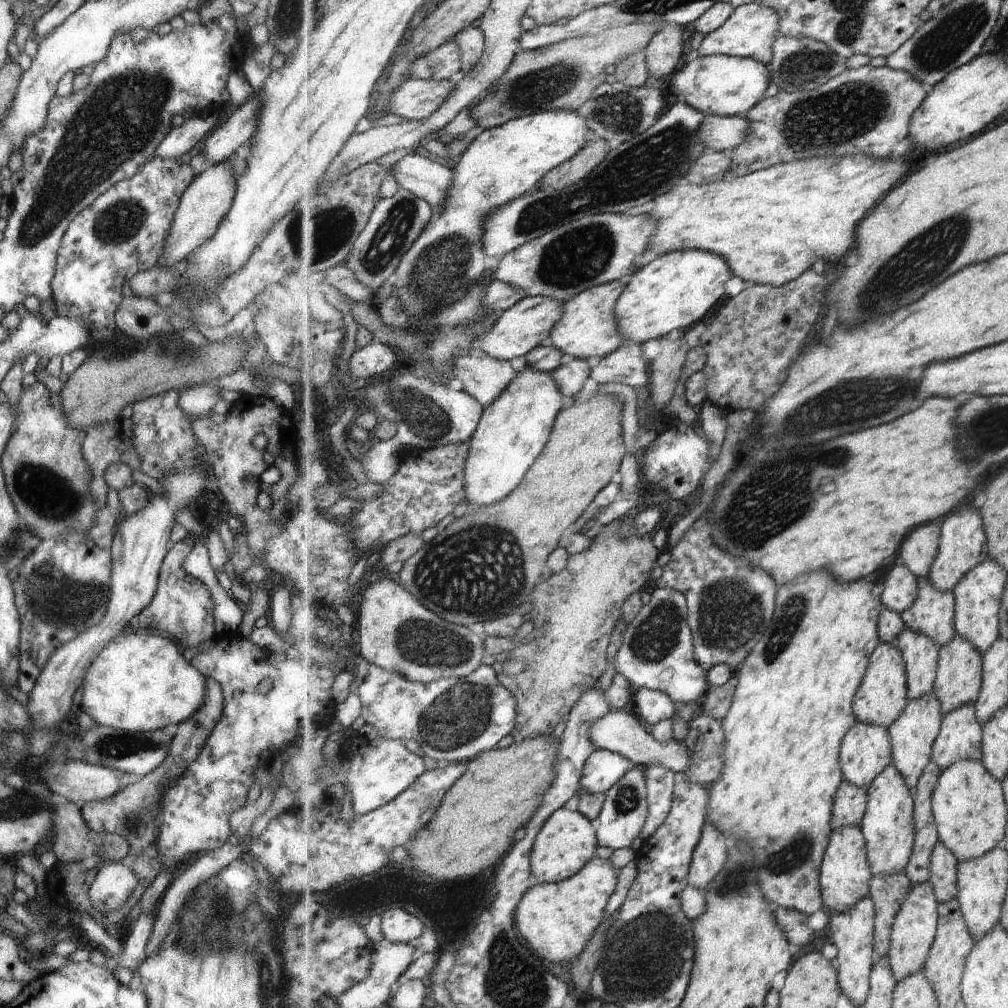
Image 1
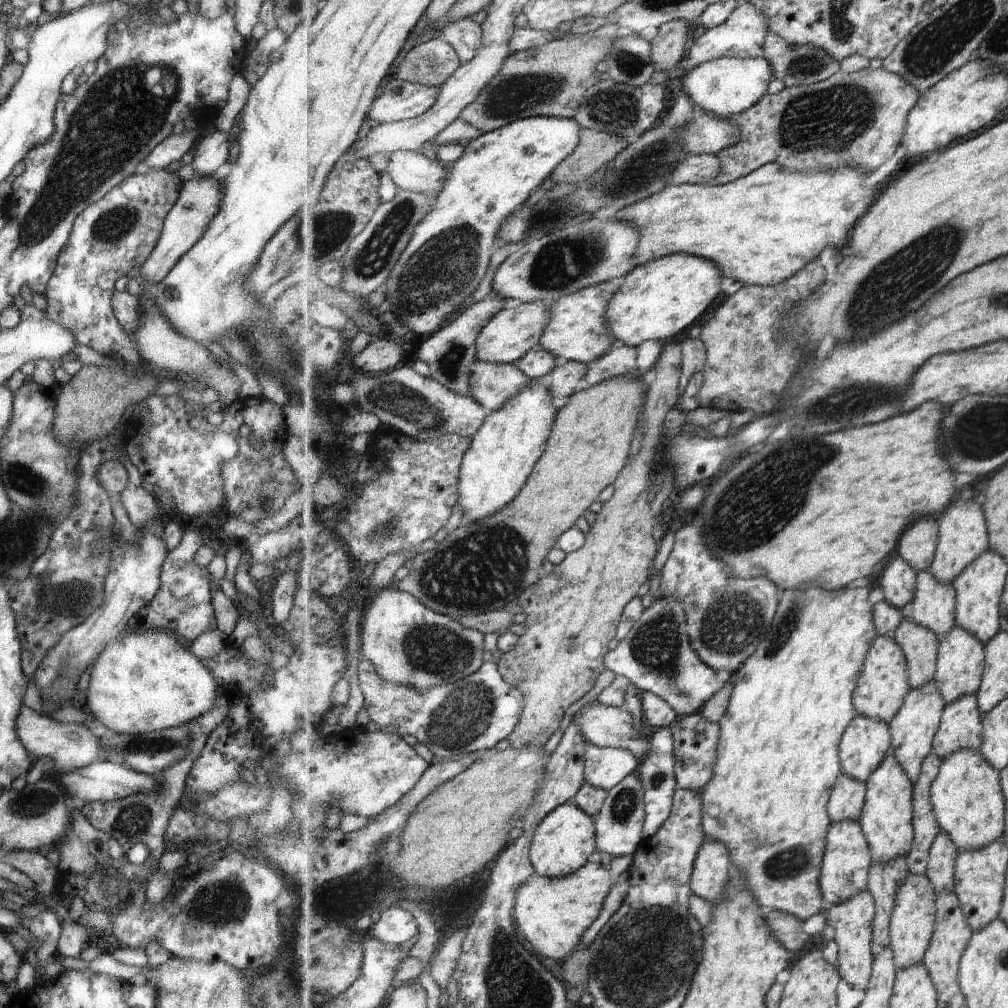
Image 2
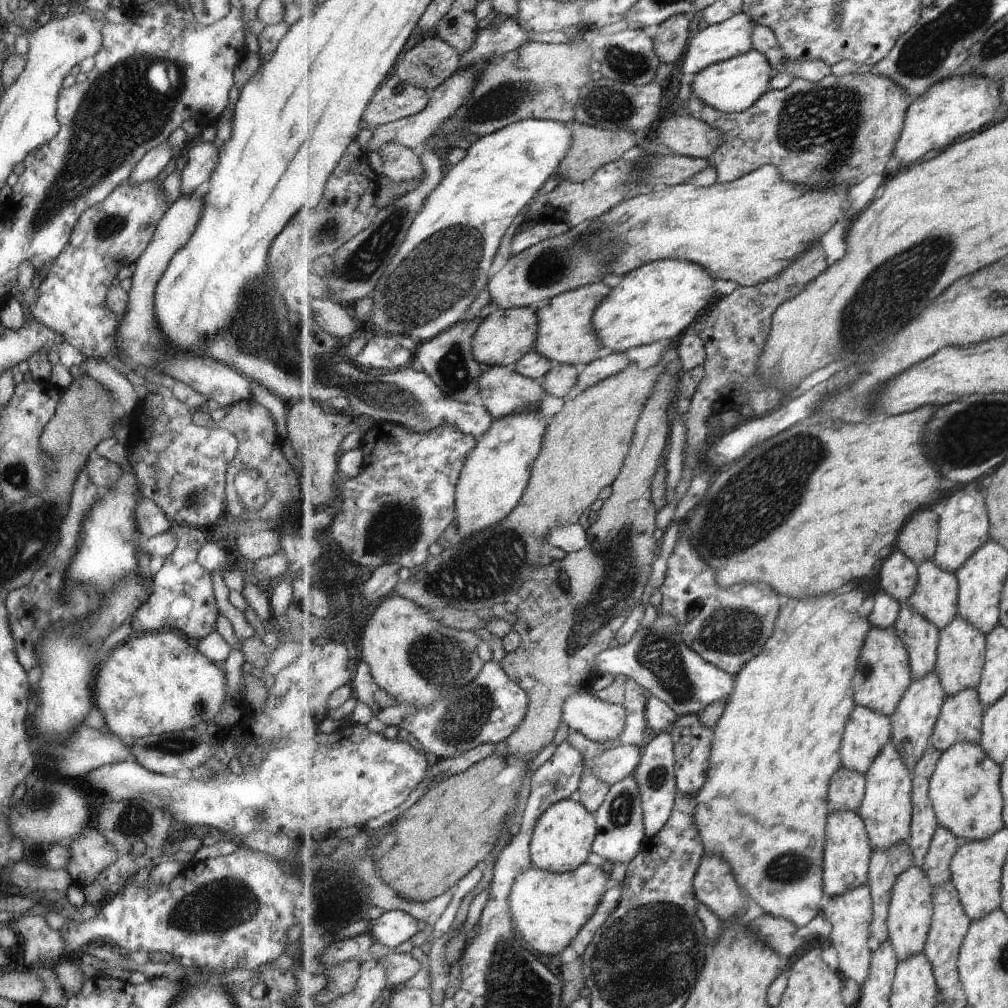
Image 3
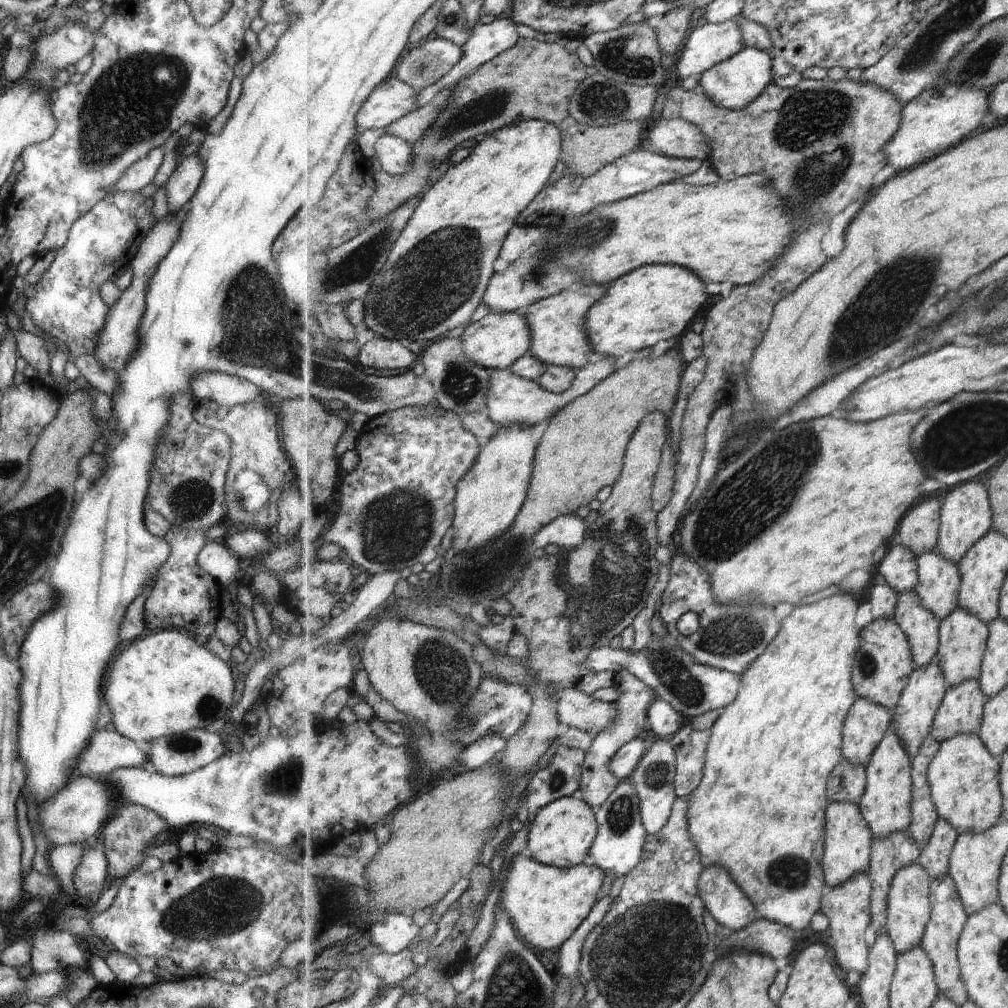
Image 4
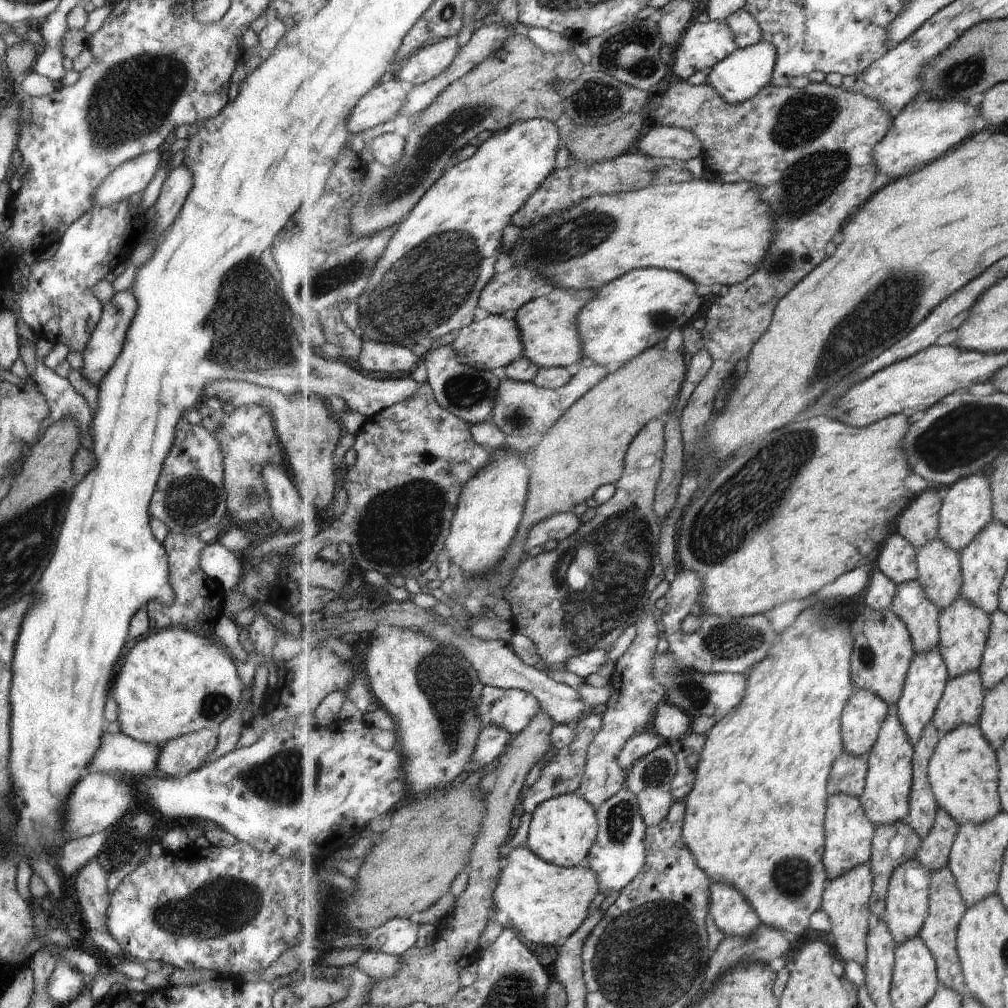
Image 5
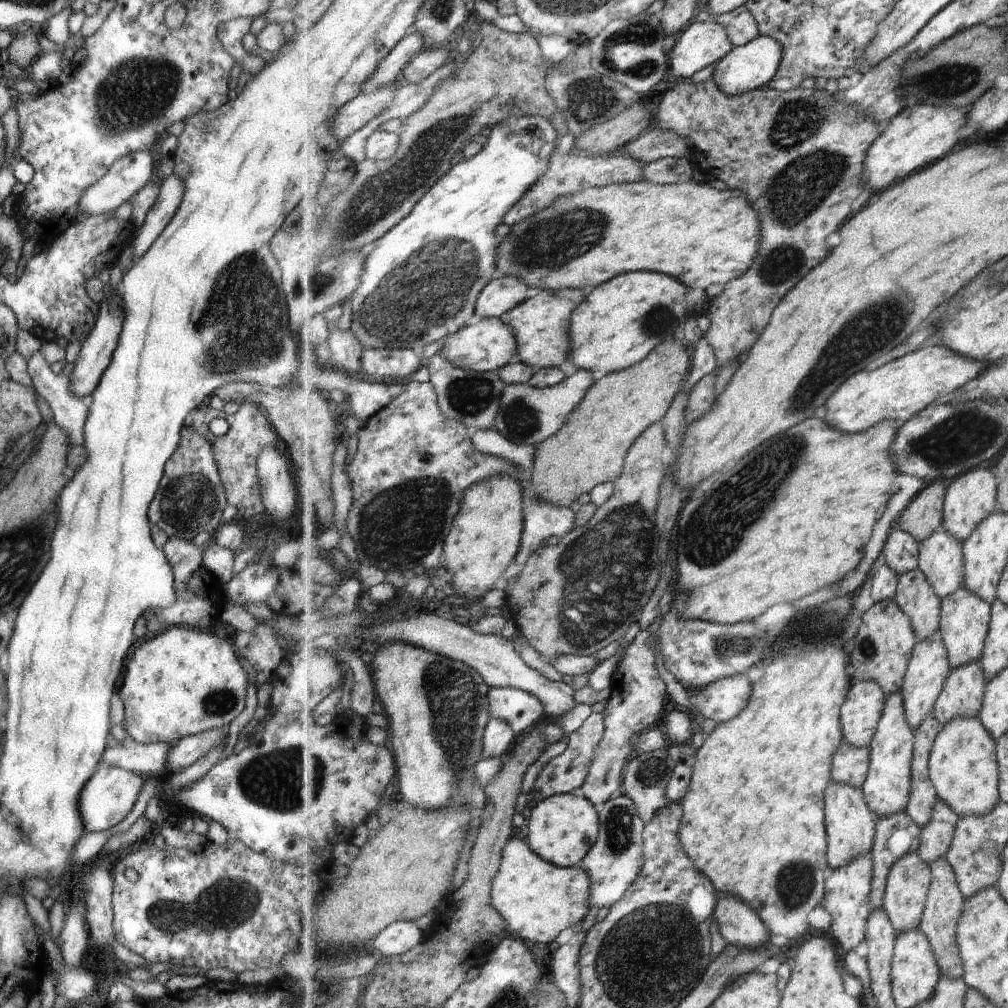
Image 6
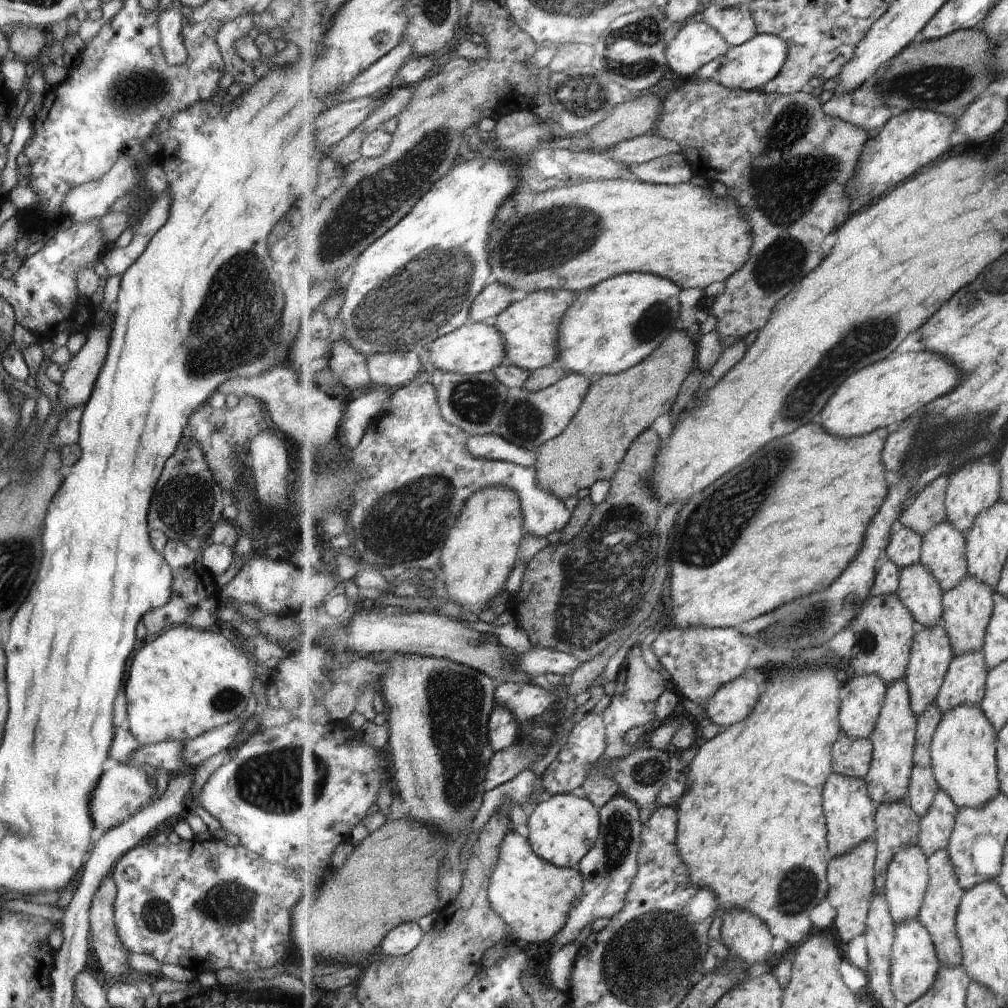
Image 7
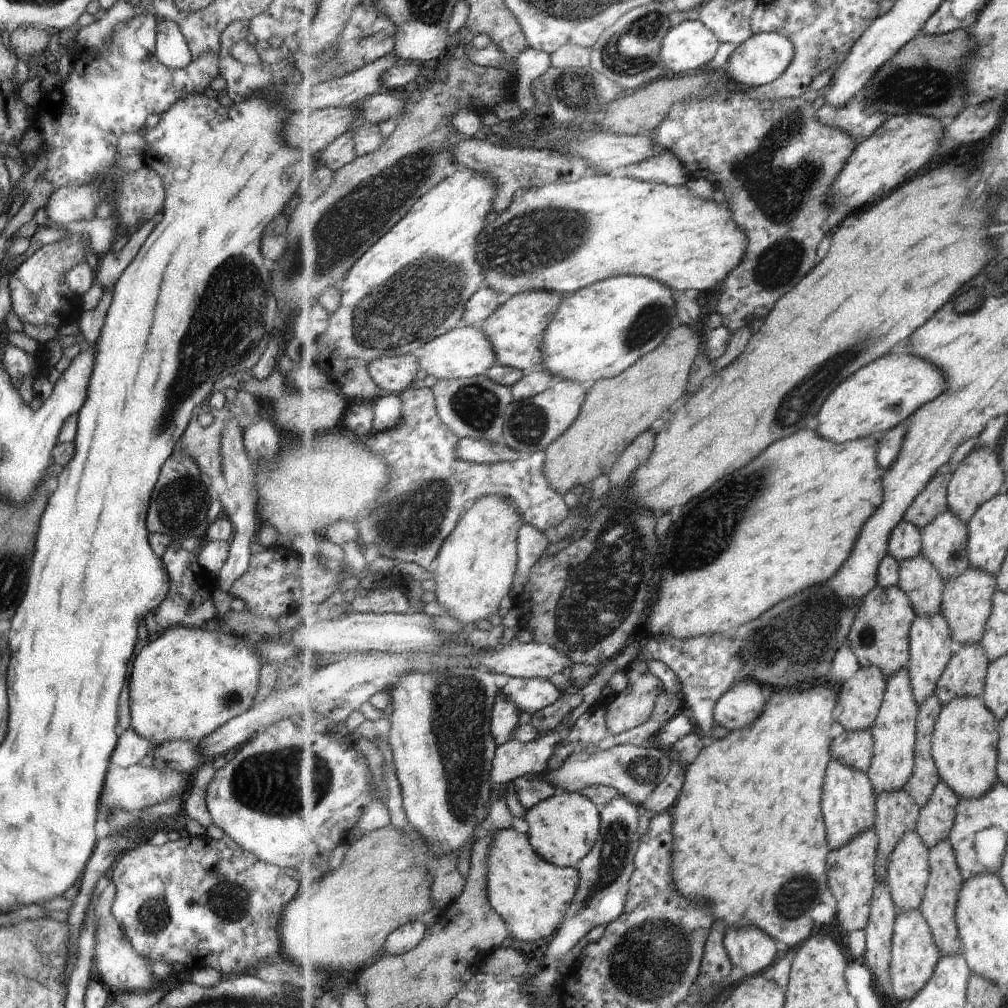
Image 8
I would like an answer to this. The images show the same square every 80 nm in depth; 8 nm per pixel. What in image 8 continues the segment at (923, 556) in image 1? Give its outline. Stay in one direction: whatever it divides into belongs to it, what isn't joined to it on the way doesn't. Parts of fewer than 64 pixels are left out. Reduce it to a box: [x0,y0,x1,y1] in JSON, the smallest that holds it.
[904,473,952,530]

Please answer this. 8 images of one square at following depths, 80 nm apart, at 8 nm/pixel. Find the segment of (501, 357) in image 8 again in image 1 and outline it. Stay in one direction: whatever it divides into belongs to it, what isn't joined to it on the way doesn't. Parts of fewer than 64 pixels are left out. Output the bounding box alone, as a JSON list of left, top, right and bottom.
[524,281,629,373]

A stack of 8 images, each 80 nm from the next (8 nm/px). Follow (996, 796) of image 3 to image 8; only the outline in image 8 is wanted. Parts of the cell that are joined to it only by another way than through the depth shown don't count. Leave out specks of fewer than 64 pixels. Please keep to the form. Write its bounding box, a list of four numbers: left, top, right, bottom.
[932,697,1000,798]

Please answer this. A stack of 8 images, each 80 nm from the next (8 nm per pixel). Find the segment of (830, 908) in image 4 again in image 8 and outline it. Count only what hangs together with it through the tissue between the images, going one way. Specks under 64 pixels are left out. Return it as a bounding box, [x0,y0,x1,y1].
[829,828,880,931]

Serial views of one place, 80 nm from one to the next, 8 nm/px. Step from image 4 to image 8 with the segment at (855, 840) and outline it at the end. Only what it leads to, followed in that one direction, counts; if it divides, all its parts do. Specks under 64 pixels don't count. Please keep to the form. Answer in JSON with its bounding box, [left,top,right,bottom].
[825,756,877,850]

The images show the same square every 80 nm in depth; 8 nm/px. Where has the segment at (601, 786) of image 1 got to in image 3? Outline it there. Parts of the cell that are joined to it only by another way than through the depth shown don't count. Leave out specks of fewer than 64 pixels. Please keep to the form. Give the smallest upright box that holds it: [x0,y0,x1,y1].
[567,730,643,786]

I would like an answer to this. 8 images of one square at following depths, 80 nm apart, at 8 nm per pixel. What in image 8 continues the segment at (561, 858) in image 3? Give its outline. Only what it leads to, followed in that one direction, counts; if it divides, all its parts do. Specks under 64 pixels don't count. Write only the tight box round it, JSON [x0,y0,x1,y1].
[524,791,601,868]

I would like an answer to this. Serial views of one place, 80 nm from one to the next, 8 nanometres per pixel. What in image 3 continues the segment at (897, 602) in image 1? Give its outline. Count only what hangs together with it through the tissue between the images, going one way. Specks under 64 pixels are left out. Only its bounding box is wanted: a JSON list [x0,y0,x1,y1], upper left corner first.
[879,548,918,604]

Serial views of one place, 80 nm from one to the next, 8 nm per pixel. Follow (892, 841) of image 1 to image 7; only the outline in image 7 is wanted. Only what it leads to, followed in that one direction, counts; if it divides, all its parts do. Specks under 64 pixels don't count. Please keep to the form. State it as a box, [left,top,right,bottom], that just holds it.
[864,679,918,806]

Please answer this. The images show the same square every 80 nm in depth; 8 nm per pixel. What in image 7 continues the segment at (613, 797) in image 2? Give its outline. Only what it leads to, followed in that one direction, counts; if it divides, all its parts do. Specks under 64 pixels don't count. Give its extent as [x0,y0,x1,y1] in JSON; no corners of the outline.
[563,794,644,942]

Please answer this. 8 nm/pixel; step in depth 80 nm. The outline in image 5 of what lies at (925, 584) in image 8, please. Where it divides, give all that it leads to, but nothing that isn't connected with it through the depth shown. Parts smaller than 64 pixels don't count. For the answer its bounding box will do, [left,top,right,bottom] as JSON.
[891,579,941,654]

